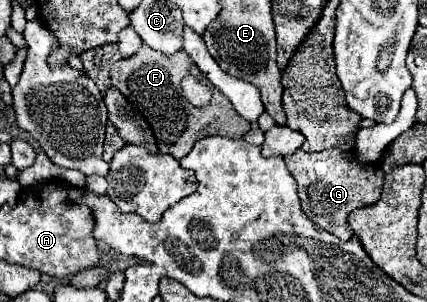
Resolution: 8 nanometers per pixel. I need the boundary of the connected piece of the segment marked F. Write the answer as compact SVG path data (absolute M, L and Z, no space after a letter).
M142 45L138 53L134 53L128 59L120 59L120 61L112 63L112 67L110 67L112 85L122 95L126 95L128 101L134 103L140 109L140 113L146 117L146 121L150 123L150 127L158 139L160 153L168 153L176 159L182 159L192 149L192 145L202 137L220 135L220 137L228 137L228 139L242 139L250 131L251 124L246 119L242 119L232 107L232 103L228 101L228 97L224 97L212 85L210 85L212 101L206 107L192 107L182 97L180 79L184 75L194 75L200 81L204 81L206 85L210 85L208 79L200 73L200 69L192 63L192 59L184 51L178 51L172 57L168 57L164 53L156 53L148 45Z

